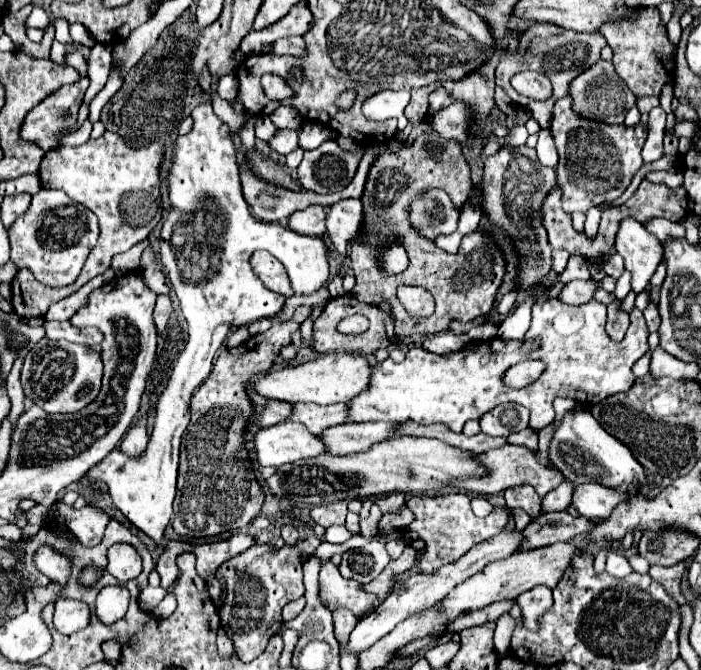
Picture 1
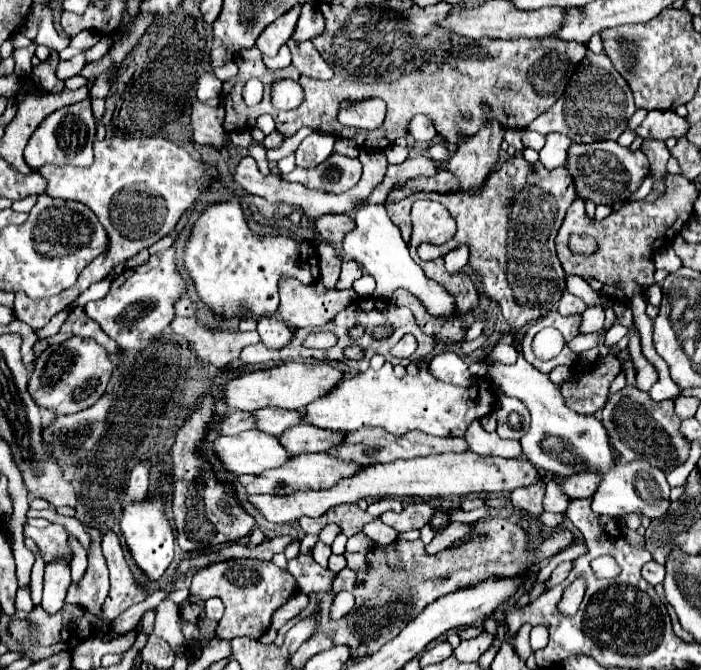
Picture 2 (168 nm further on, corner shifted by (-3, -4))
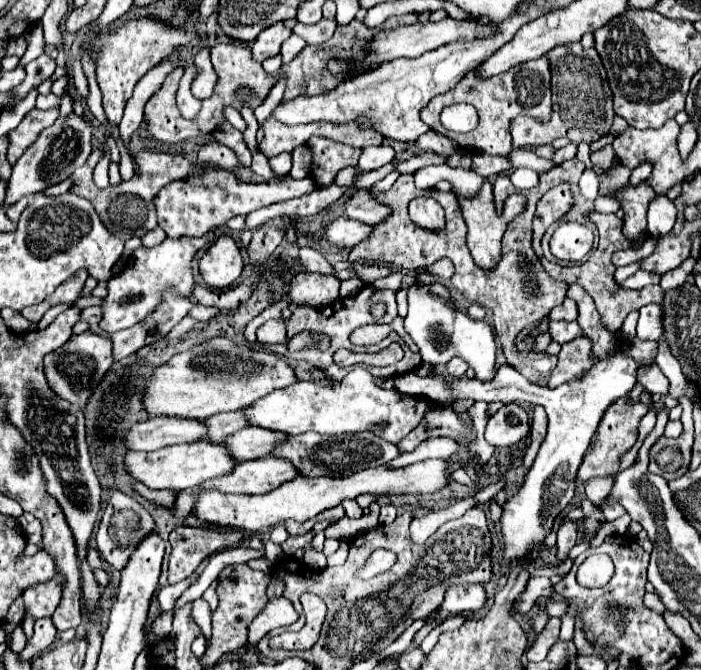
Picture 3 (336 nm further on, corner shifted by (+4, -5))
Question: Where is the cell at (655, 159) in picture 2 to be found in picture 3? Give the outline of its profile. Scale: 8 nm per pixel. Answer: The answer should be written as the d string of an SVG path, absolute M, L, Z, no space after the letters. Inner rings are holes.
M657 195L651 205L649 205L649 235L651 237L663 237L667 235L673 225L675 225L675 219L677 219L677 207L673 205L673 201L669 201L667 197L663 195Z

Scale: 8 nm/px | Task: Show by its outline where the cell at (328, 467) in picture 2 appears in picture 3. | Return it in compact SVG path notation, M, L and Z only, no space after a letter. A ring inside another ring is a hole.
M261 457L253 461L239 461L237 467L229 473L223 475L221 479L209 479L209 483L203 483L203 489L217 489L221 493L243 493L243 495L259 495L259 493L269 493L281 483L295 479L299 473L297 469L287 461L287 459L275 459L275 457Z

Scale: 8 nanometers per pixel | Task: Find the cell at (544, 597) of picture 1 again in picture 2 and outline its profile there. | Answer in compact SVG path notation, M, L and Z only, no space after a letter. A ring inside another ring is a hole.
M562 562L562 564L558 564L558 568L552 572L552 576L548 578L548 582L546 582L546 590L550 588L550 586L556 586L556 584L560 584L566 576L568 576L568 572L572 570L572 562Z

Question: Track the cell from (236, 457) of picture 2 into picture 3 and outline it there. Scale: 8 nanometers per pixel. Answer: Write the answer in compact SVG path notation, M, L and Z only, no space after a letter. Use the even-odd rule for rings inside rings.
M205 441L189 445L171 445L151 453L127 451L125 455L125 471L133 479L145 483L149 489L179 489L179 491L193 489L207 479L227 475L229 471L233 471L233 467L235 463L221 443L205 443Z

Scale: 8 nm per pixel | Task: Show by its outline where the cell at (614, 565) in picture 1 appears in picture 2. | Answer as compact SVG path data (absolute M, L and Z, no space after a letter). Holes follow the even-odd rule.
M654 560L646 563L641 570L642 577L652 586L662 583L665 573L665 567Z

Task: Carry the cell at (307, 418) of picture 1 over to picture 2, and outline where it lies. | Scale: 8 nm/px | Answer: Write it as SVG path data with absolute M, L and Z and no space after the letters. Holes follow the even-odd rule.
M262 408L254 412L256 418L256 428L264 430L268 434L280 436L288 426L298 426L304 424L304 414L296 410L284 410L284 408Z

